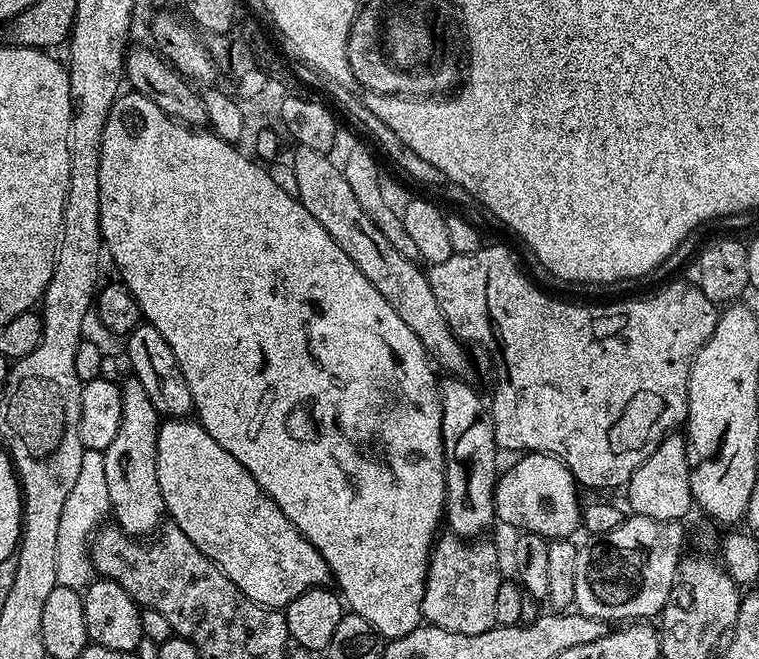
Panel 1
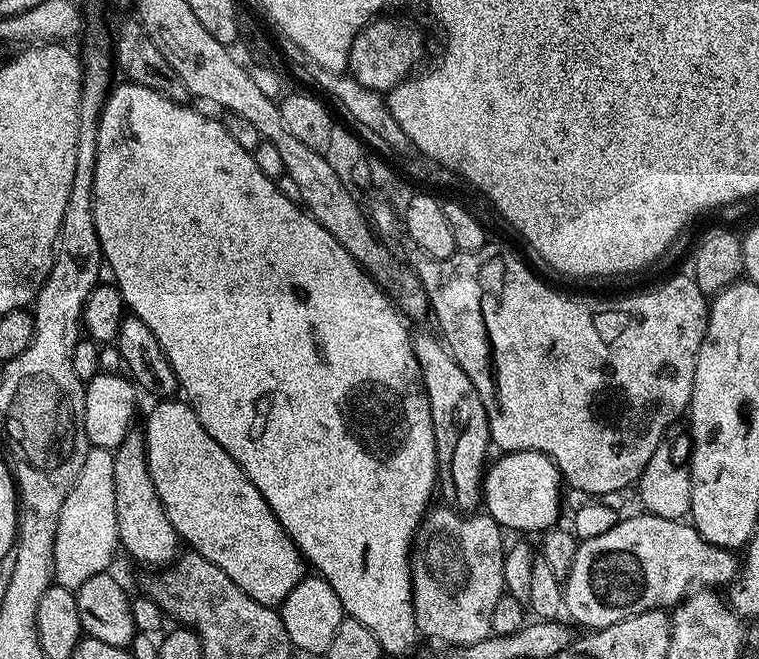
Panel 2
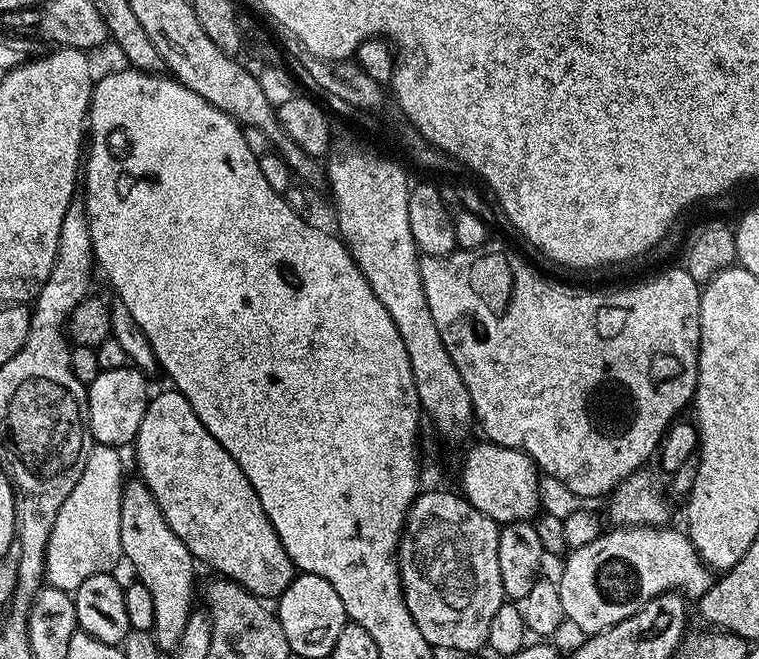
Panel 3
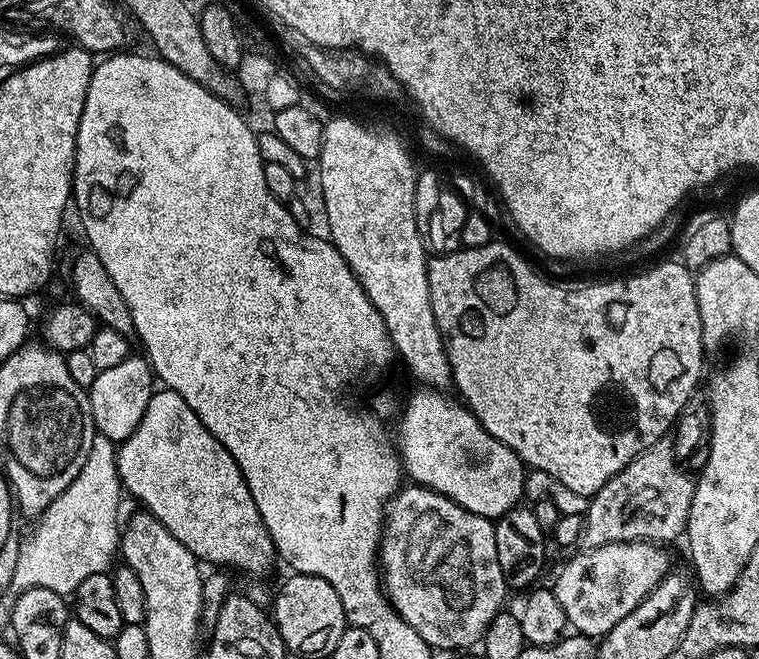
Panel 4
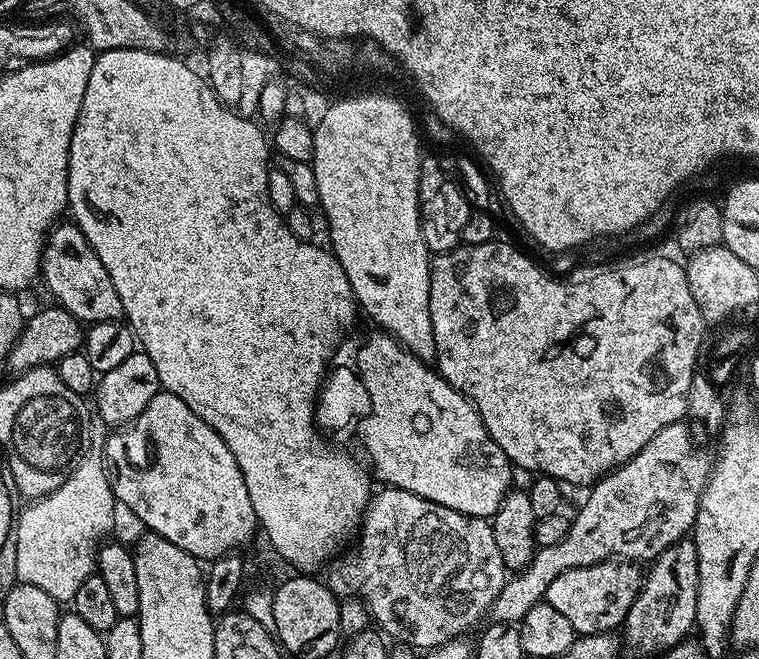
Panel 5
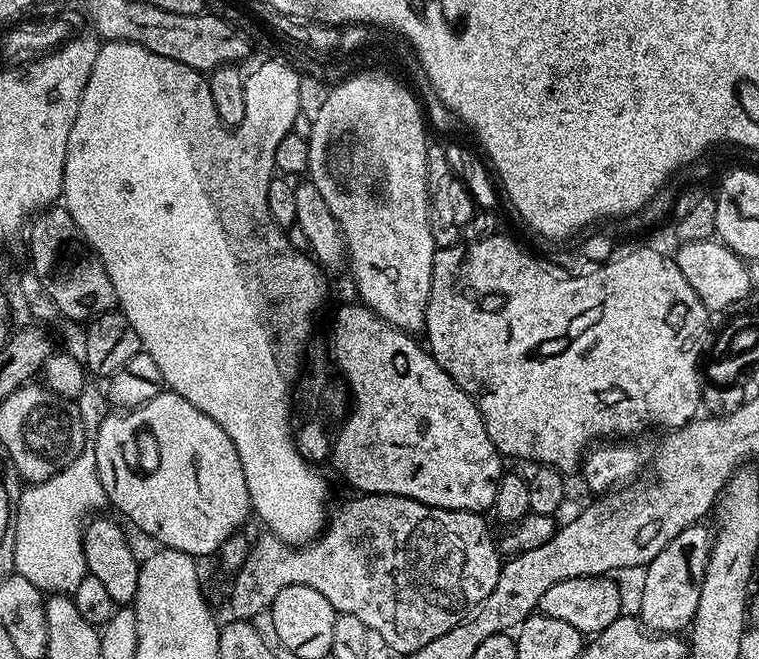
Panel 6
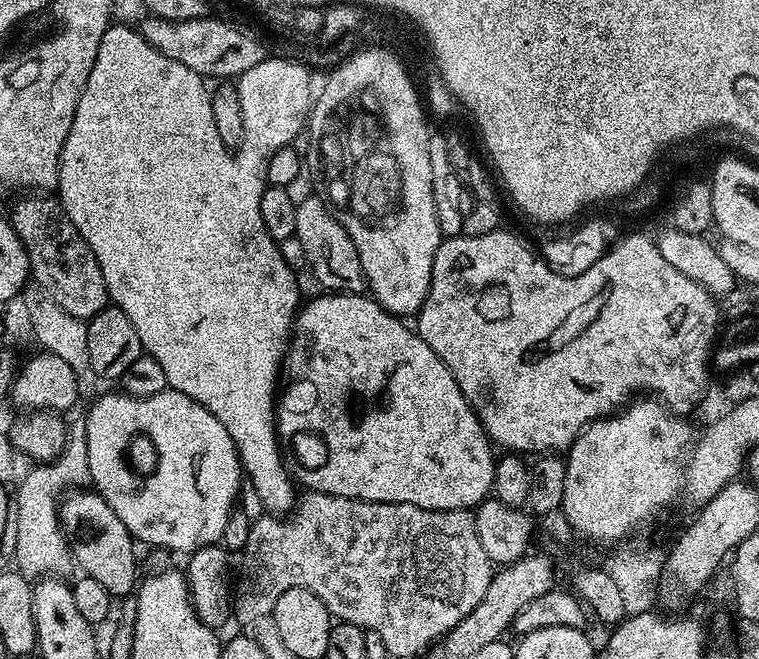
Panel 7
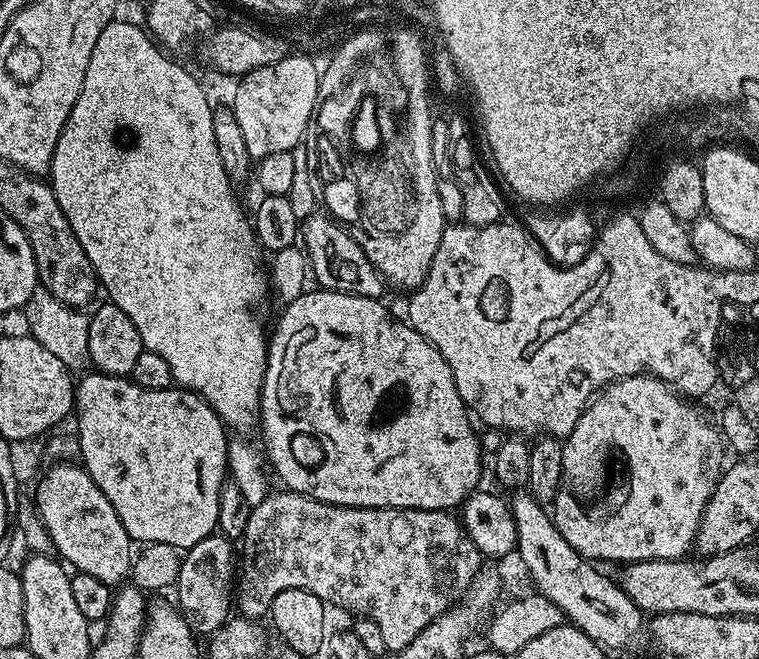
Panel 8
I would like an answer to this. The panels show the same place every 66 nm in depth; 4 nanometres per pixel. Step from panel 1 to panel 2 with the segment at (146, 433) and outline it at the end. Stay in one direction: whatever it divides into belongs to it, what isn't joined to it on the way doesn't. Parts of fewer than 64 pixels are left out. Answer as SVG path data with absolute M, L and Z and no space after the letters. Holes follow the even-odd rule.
M136 430L129 432L123 442L114 449L112 456L119 547L123 550L125 548L140 564L171 565L181 551L182 541L177 536L170 518L166 518L166 510L158 498L158 490L154 490L154 478L150 478L143 435Z

